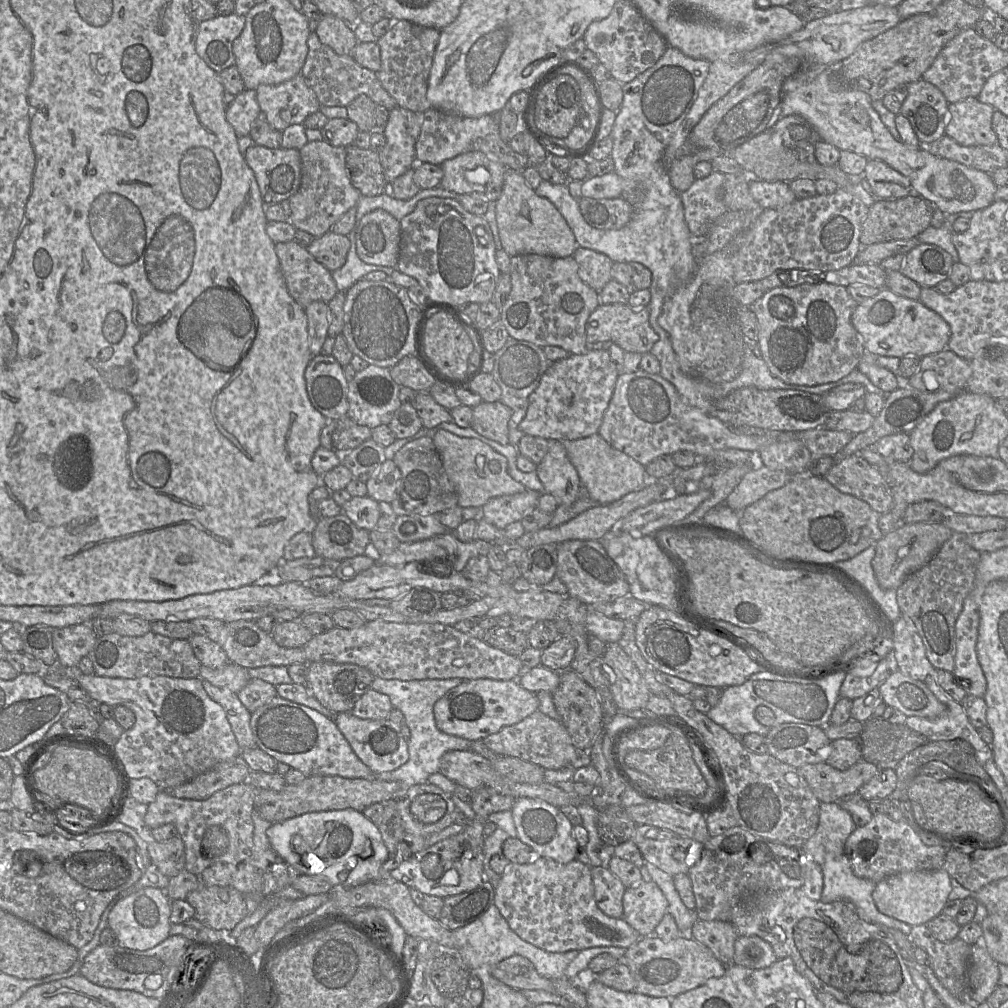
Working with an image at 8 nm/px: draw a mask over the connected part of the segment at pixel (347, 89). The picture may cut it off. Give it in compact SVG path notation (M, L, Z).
M315 31L310 32L308 37L308 54L301 75L322 106L346 107L360 95L367 95L376 105L389 111L398 106L395 99L382 87L375 72L359 65L351 55L338 55L320 41Z

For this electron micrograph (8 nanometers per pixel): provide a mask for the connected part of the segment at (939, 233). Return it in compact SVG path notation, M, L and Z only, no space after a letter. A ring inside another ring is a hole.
M963 211L954 214L945 214L945 220L941 227L935 228L930 225L916 238L920 243L934 244L948 252L954 262L960 262L958 252L952 242L952 235L955 232L953 223L958 218L971 219L975 211Z

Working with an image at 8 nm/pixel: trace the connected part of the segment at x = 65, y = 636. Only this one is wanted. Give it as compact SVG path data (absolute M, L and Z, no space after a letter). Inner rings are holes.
M90 623L51 629L57 664L75 667L82 657L87 656L98 636Z

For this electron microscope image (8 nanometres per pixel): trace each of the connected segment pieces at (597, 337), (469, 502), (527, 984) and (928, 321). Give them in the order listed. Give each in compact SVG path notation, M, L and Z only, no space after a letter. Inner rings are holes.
M599 304L590 314L586 322L586 341L588 344L612 342L625 352L649 353L659 337L649 322L648 307L633 308L628 304Z
M439 430L433 437L449 480L458 495L458 506L481 508L491 498L522 493L526 487L508 473L507 458L476 438Z
M521 955L510 956L493 967L495 978L517 990L544 990L554 993L554 982L541 976L533 963Z
M882 288L876 296L859 303L852 314L851 322L863 340L865 351L880 356L922 358L935 354L947 348L951 334L950 326L938 313L927 308L920 300L908 299L888 288Z

